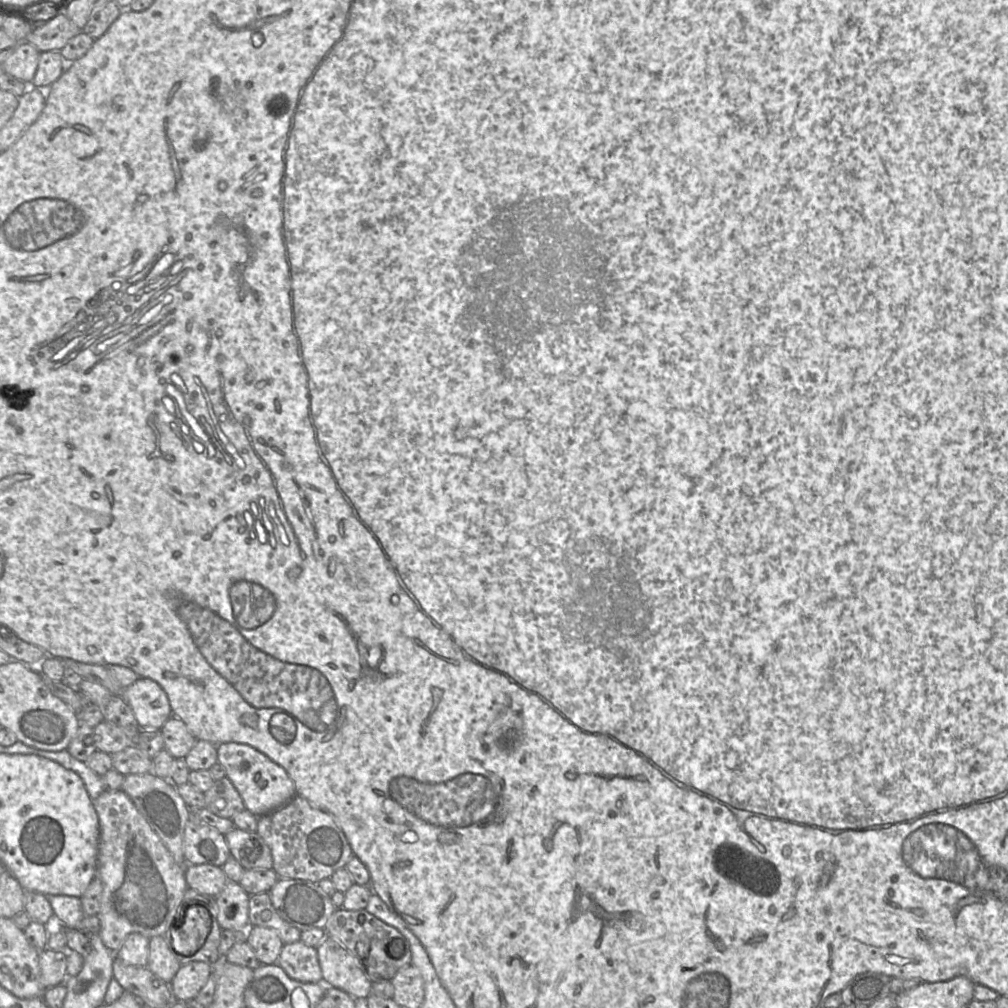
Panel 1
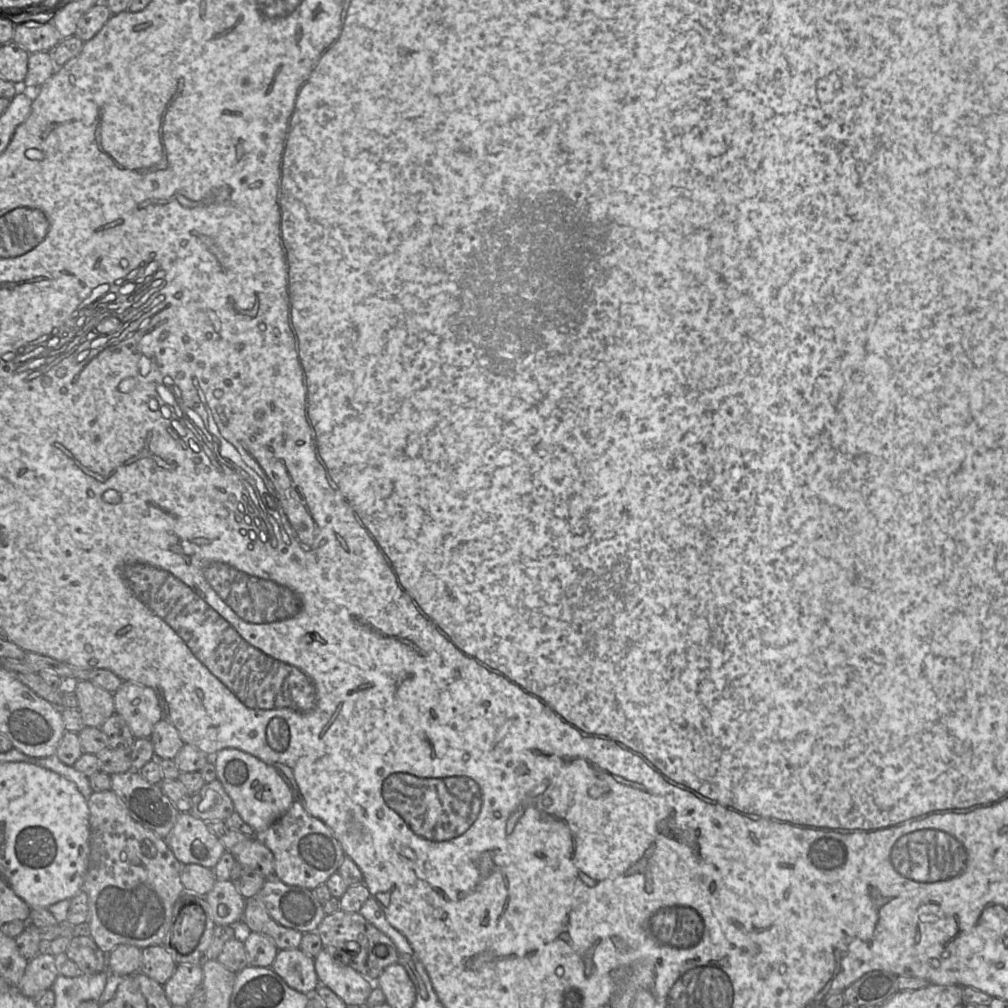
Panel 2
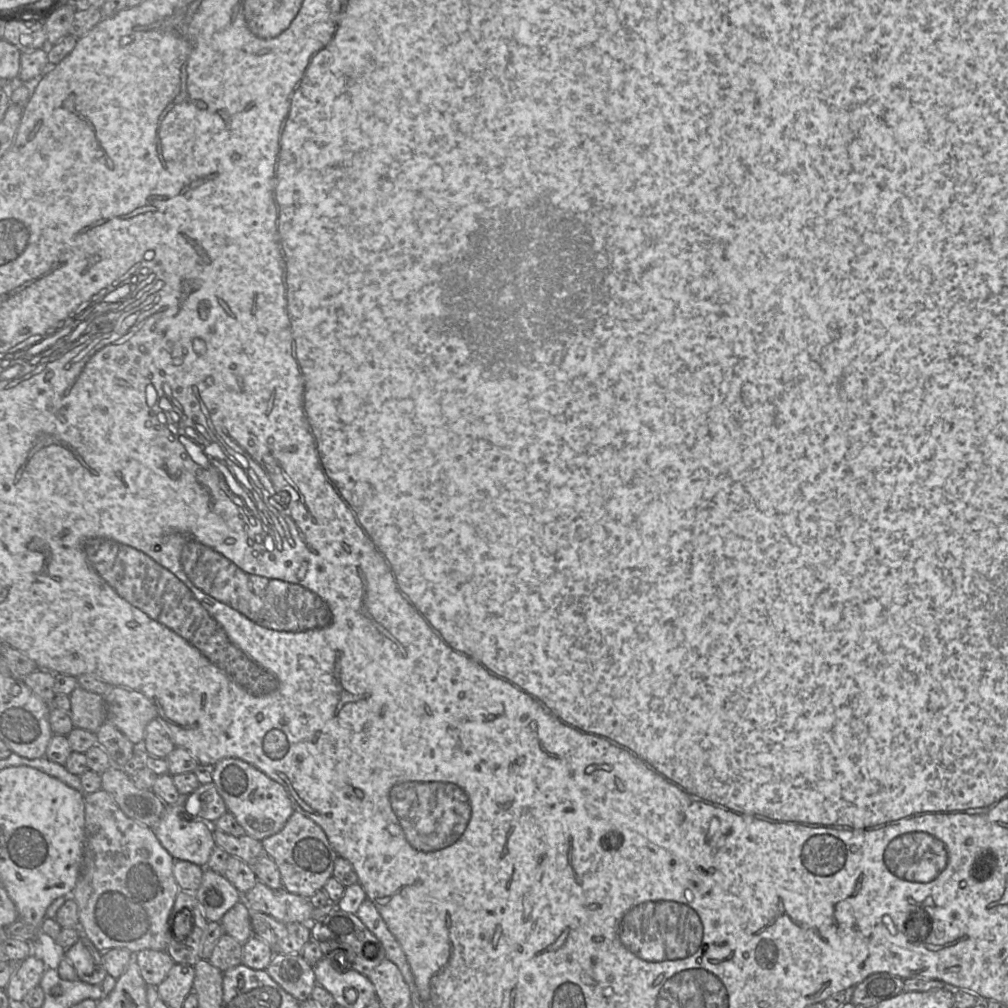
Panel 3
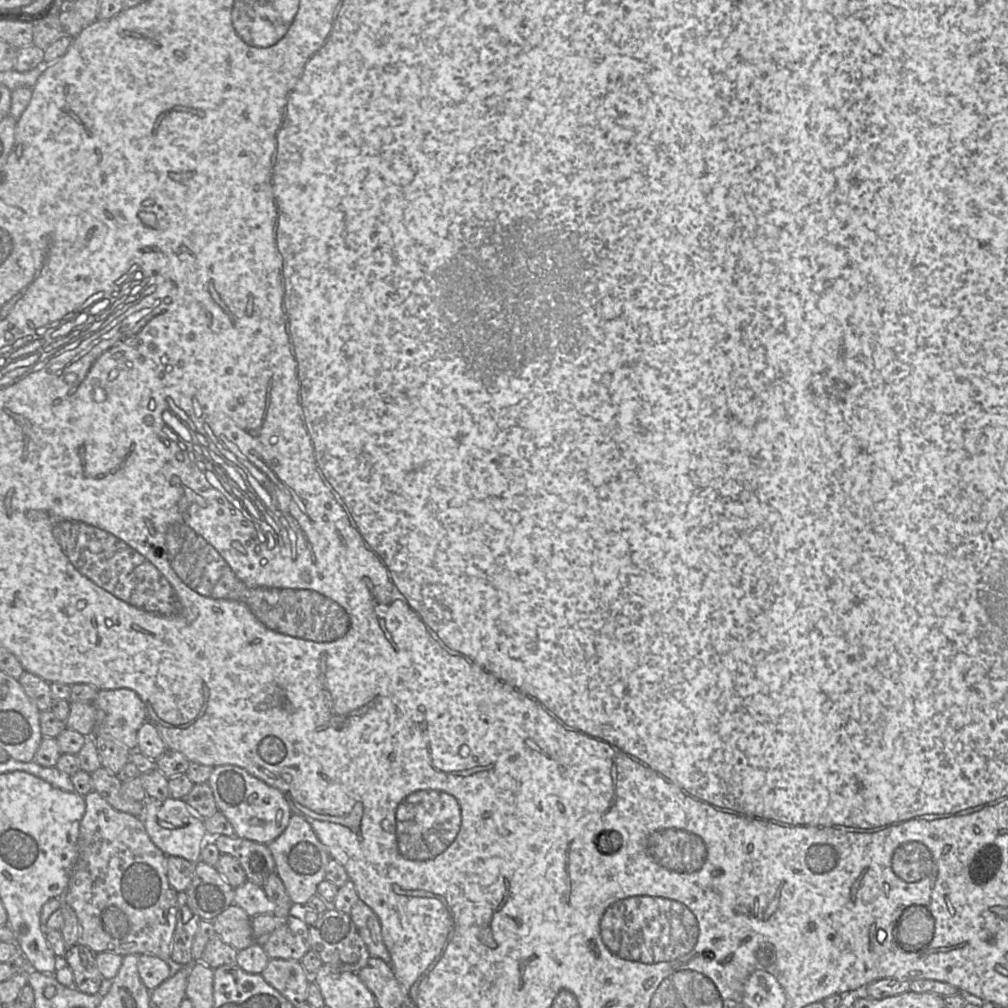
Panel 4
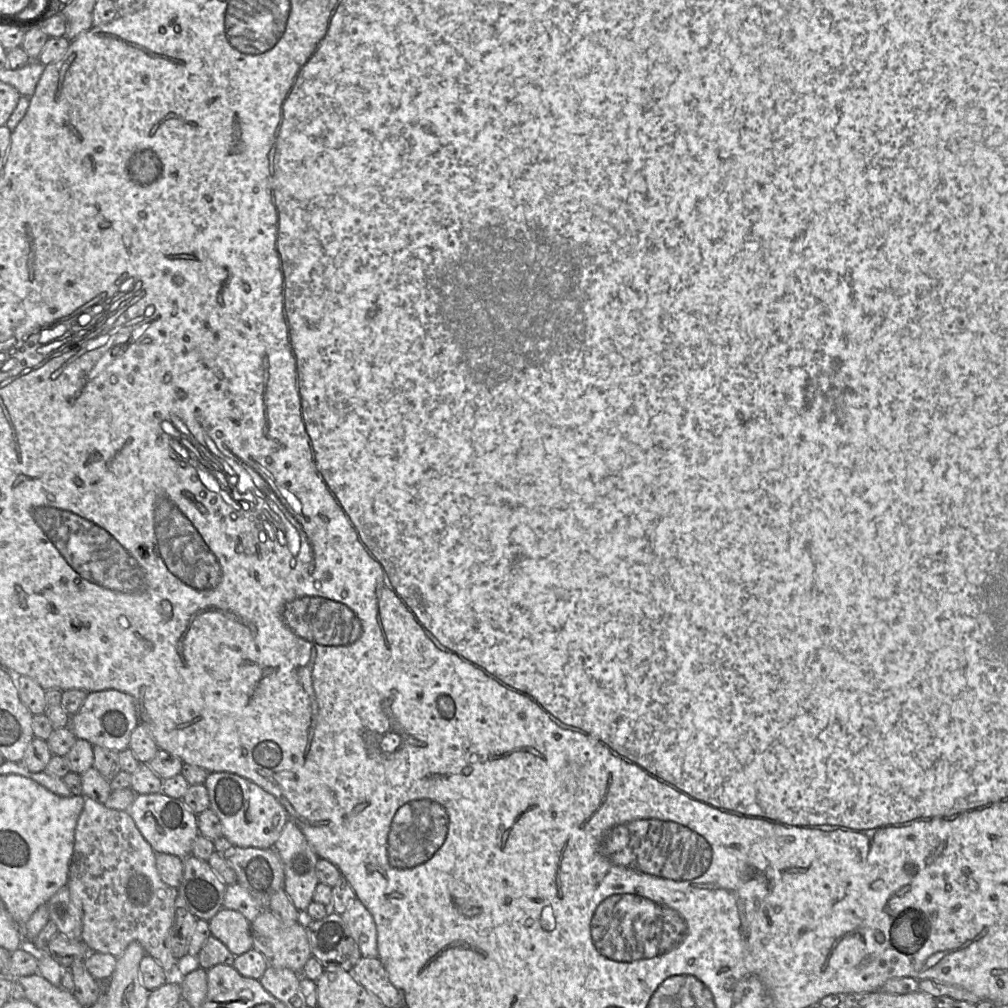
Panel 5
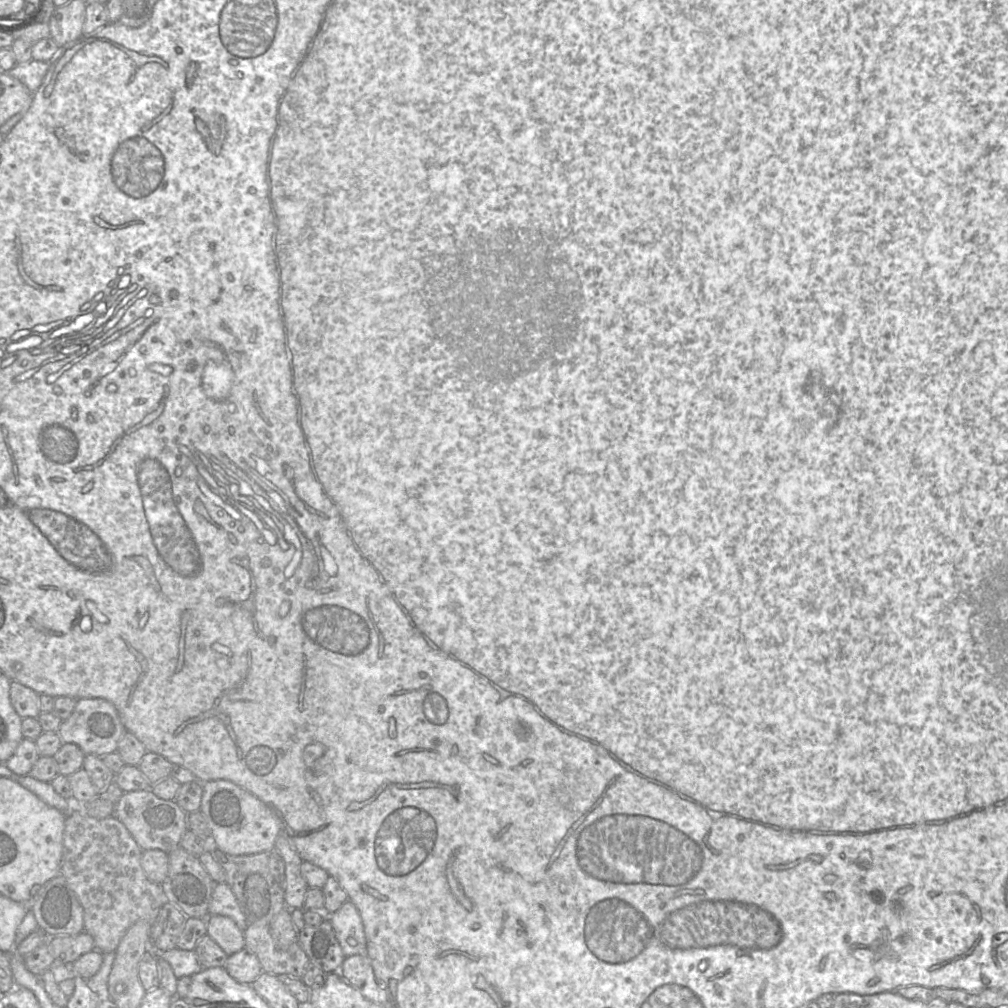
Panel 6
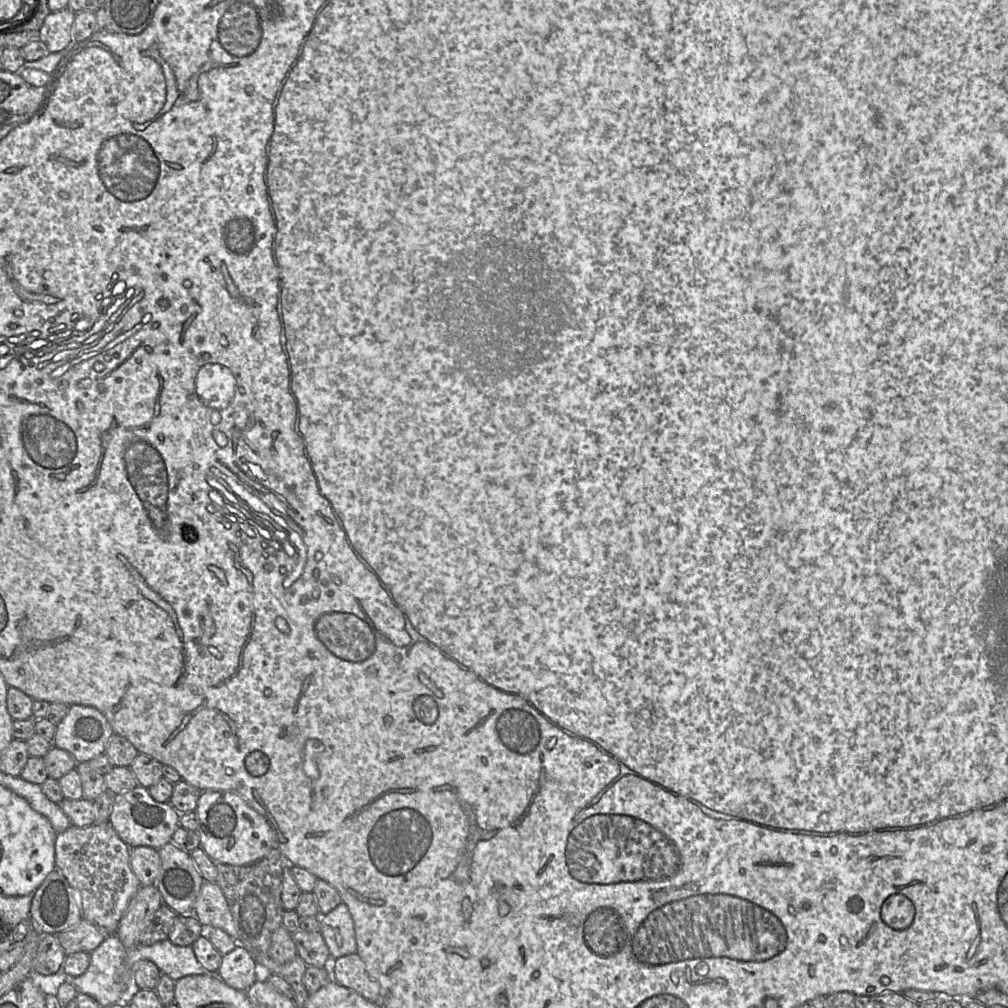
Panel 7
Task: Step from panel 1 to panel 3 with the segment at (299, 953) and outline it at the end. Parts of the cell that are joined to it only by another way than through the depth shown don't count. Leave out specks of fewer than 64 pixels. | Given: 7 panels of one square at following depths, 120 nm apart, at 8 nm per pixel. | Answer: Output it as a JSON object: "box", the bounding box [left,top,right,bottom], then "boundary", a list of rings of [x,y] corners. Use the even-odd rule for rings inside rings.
{"box":[268,954,316,1002],"boundary":[[[274,954],[268,967],[268,975],[299,1002],[311,998],[316,978],[301,954]]]}

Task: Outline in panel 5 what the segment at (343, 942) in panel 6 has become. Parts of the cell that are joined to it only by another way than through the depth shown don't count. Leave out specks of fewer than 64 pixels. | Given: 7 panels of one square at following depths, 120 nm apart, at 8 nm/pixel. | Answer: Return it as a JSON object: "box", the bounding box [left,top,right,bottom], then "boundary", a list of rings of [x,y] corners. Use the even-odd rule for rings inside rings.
{"box":[340,897,378,957],"boundary":[[[356,897],[340,915],[357,943],[361,956],[378,957],[376,925],[363,903]]]}

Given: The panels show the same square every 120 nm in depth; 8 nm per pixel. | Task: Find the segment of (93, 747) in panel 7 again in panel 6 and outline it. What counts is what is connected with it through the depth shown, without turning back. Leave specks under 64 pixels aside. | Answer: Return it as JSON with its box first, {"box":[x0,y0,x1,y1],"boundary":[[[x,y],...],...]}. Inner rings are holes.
{"box":[57,698,126,755],"boundary":[[[101,698],[78,699],[71,715],[62,721],[57,733],[63,743],[74,743],[85,755],[105,755],[117,751],[118,742],[126,732],[118,711],[113,704]]]}

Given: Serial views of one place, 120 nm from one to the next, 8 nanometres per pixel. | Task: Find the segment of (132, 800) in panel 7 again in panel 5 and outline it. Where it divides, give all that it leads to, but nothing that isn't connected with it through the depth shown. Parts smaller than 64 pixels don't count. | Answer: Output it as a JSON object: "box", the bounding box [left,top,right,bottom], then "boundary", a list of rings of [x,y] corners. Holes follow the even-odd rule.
{"box":[125,794,199,859],"boundary":[[[165,794],[136,795],[132,805],[125,810],[138,830],[156,853],[166,853],[184,859],[191,855],[193,844],[199,836],[197,817],[184,803]]]}

